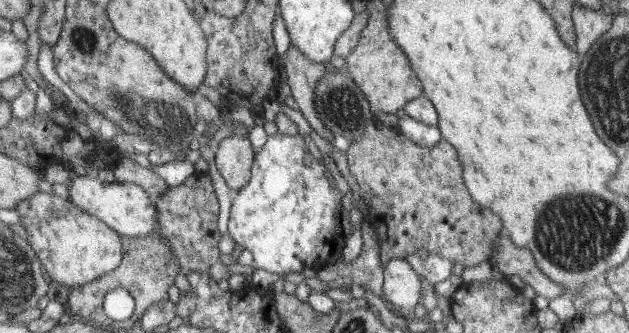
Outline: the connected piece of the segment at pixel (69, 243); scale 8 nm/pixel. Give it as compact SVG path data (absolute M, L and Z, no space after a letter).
M40 191L18 204L16 210L22 216L20 224L28 230L29 240L39 257L40 265L43 265L43 268L46 269L46 272L54 281L74 289L79 285L90 284L92 280L98 280L100 275L106 275L106 273L110 273L120 266L122 262L122 243L118 232L112 229L107 222L78 209L78 206L70 203L69 200L64 201L54 193Z

